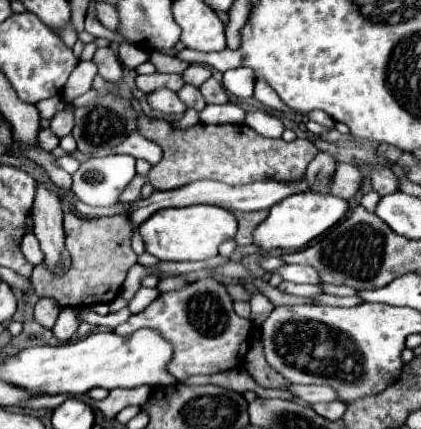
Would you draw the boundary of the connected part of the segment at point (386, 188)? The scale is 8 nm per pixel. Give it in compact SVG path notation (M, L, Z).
M372 166L370 180L372 180L372 188L380 196L388 196L392 192L398 192L398 176L388 166Z

